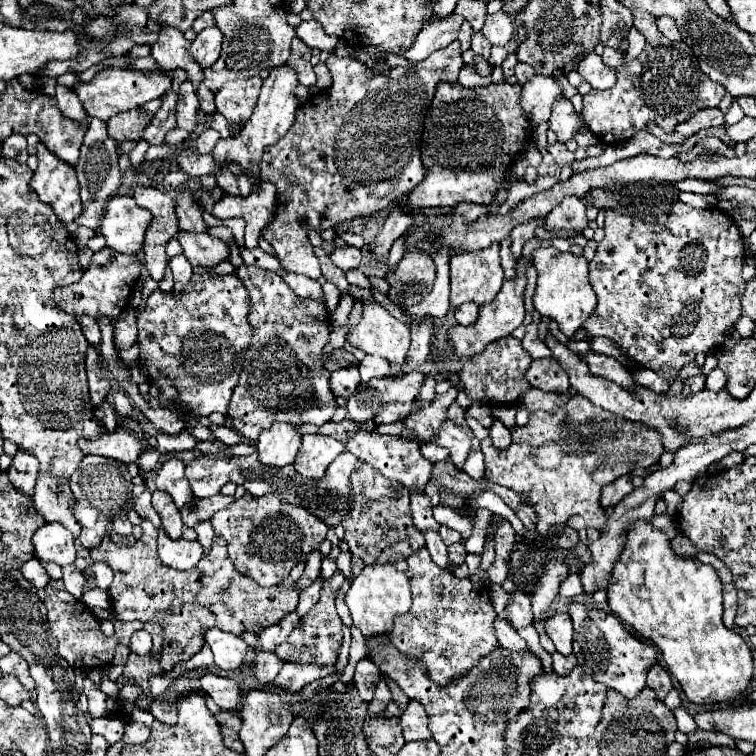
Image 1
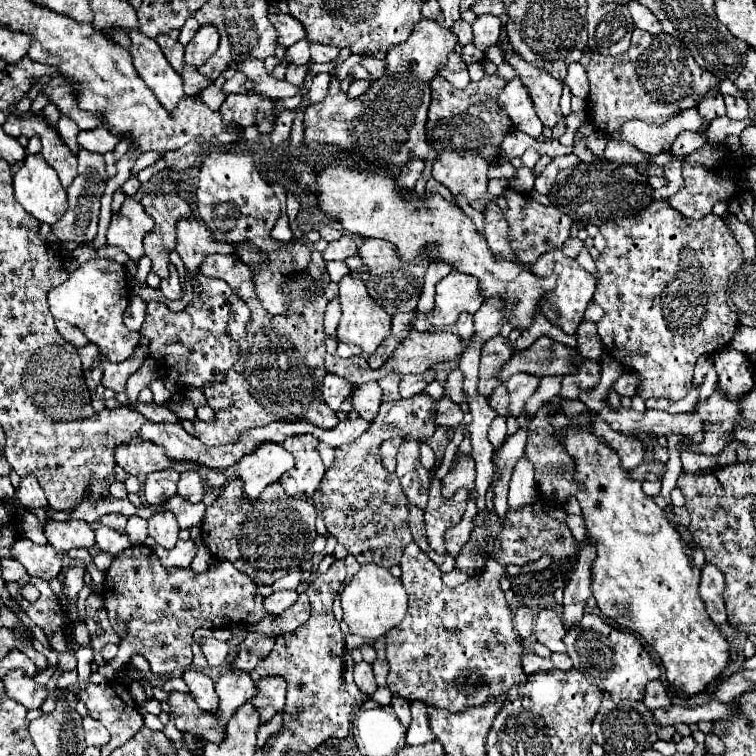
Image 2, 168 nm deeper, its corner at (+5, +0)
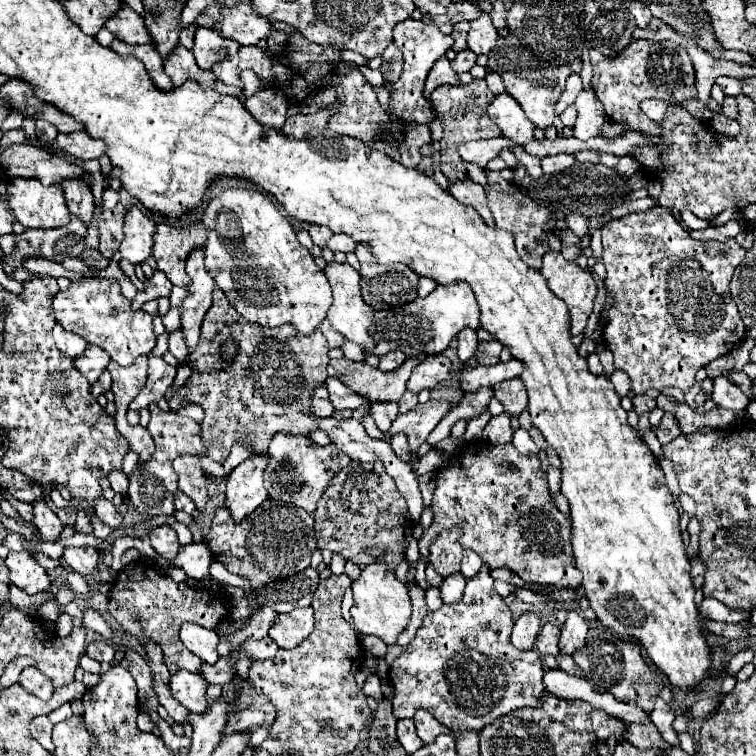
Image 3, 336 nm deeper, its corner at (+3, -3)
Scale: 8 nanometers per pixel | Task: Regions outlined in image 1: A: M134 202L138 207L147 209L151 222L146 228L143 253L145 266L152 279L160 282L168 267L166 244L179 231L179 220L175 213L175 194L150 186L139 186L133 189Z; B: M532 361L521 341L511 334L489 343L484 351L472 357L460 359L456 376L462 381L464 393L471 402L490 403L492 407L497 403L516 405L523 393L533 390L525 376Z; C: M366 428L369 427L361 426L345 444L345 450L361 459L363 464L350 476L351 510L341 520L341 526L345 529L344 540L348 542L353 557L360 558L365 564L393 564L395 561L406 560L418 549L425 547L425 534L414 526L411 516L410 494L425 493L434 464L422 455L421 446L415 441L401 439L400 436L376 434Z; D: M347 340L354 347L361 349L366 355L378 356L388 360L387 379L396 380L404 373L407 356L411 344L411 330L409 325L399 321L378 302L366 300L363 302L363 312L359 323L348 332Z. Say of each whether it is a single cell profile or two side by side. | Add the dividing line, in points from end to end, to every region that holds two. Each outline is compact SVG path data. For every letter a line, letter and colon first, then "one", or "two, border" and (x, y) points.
A: one
B: one
C: two, border (363, 463), (373, 465), (384, 476), (391, 480), (397, 480), (411, 492)
D: one

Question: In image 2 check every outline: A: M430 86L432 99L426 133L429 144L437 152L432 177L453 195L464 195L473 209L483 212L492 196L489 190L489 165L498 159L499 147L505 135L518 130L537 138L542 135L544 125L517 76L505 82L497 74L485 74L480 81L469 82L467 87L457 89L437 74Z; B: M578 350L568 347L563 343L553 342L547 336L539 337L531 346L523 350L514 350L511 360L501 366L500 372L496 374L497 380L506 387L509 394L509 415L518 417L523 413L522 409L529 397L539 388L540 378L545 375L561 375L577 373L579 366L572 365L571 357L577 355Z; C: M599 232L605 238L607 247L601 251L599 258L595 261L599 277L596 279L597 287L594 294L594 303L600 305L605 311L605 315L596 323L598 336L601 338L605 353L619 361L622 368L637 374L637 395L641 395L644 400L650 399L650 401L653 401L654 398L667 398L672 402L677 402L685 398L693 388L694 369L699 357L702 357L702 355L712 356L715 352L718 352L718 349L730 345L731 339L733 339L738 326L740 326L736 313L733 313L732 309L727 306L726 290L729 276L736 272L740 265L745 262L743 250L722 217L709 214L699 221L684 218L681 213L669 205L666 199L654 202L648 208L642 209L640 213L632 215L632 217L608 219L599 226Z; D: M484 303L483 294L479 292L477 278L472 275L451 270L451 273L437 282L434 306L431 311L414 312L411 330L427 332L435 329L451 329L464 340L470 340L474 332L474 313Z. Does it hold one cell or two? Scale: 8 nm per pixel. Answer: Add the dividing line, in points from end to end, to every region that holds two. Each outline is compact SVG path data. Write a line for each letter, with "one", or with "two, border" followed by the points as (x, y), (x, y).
A: two, border (506, 82), (496, 97), (496, 104), (512, 122), (514, 129)
B: two, border (539, 378), (527, 372), (515, 372), (503, 383)
C: one
D: two, border (473, 315), (468, 312), (462, 313), (453, 327)

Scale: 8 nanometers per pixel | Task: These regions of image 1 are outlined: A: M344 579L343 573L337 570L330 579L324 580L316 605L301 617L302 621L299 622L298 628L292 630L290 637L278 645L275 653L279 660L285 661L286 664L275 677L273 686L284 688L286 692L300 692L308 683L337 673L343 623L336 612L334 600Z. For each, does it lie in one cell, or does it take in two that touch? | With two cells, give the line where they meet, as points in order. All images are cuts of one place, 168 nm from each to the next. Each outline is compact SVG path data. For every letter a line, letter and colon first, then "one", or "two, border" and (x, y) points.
A: two, border (337, 662), (334, 661), (327, 666), (317, 663), (286, 663)

